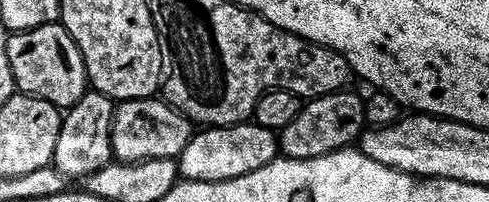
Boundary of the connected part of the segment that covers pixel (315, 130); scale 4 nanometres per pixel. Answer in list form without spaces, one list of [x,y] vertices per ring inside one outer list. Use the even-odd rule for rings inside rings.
[[[342,90],[306,99],[302,103],[295,122],[281,128],[279,133],[280,155],[290,160],[302,160],[350,147],[360,137],[366,127],[366,122],[364,99],[349,91]]]

